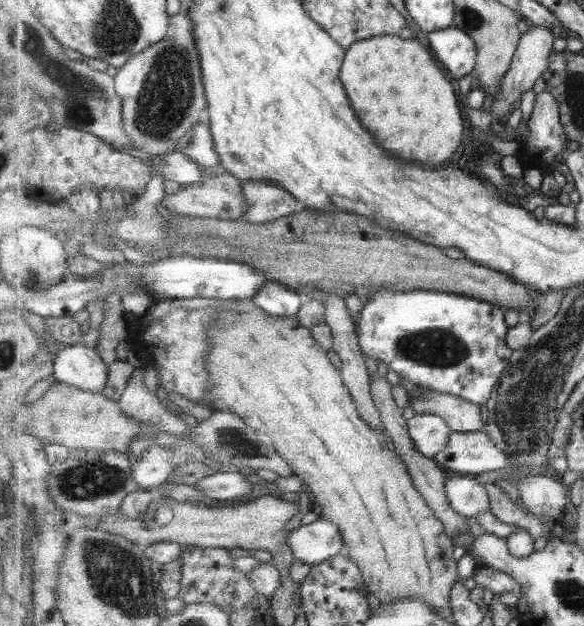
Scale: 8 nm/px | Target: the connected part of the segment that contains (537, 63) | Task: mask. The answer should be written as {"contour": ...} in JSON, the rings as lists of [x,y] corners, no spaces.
{"contour":[[[533,25],[524,34],[518,53],[514,57],[513,68],[506,75],[506,78],[503,79],[501,88],[504,90],[493,101],[492,114],[495,121],[505,123],[506,117],[511,115],[519,106],[518,104],[523,99],[523,95],[527,91],[534,89],[539,79],[550,69],[551,57],[553,56],[553,51],[555,51],[555,41],[557,41],[557,37],[555,37],[555,33],[551,31],[551,28],[548,27]]]}

